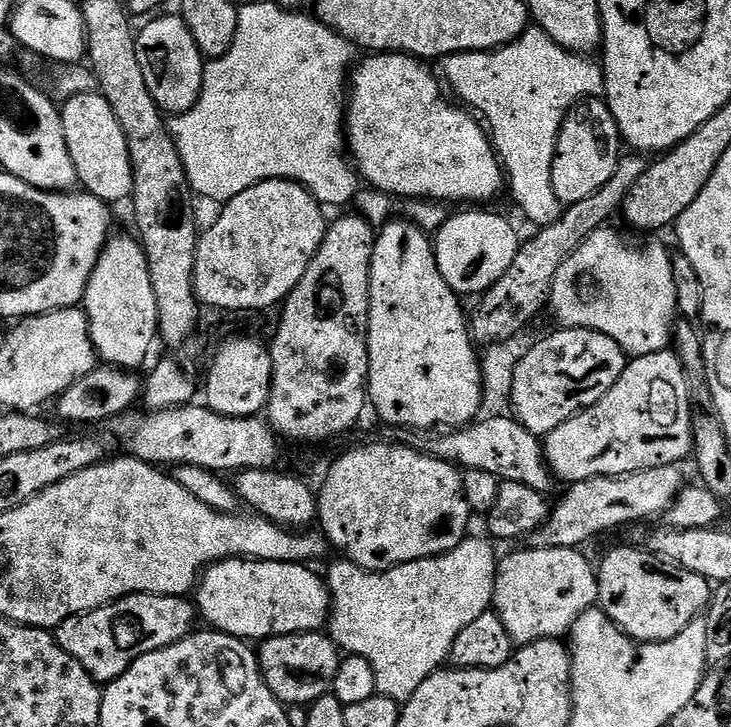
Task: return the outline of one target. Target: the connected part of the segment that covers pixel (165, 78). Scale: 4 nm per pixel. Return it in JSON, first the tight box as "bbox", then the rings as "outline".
{"bbox":[136,14,206,116],"outline":[[[168,14],[147,21],[147,25],[142,30],[139,29],[136,49],[151,97],[161,112],[173,116],[188,113],[197,104],[204,81],[206,62],[183,17],[178,14],[164,15]]]}

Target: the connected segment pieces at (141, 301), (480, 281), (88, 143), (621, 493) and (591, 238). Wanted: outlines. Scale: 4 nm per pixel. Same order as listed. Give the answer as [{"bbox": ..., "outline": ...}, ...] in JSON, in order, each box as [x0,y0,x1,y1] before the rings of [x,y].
[{"bbox":[82,235,160,369],"outline":[[[115,235],[107,247],[104,248],[98,260],[98,266],[94,266],[94,274],[90,276],[90,282],[86,286],[86,294],[82,301],[84,313],[88,315],[88,335],[92,338],[92,346],[96,350],[96,355],[105,365],[113,367],[123,367],[131,369],[139,369],[139,364],[147,358],[152,352],[152,343],[158,340],[158,329],[160,323],[158,322],[158,306],[154,302],[154,286],[150,286],[150,270],[148,269],[148,259],[144,253],[144,248],[141,246],[139,239],[128,236]]]},{"bbox":[435,210,518,297],"outline":[[[460,210],[449,215],[448,220],[435,233],[436,261],[442,278],[461,297],[483,294],[510,270],[518,247],[516,232],[500,216],[484,210]]]},{"bbox":[60,91,134,206],"outline":[[[99,91],[78,94],[63,101],[60,117],[66,150],[70,150],[76,179],[83,191],[98,197],[109,206],[115,206],[119,200],[127,201],[134,186],[130,150],[126,134],[122,134],[122,126],[118,126],[118,118],[114,118],[114,110],[110,110],[110,102],[106,102]]]},{"bbox":[532,464,686,549],"outline":[[[680,464],[654,466],[621,476],[595,476],[577,484],[567,485],[564,497],[551,505],[547,520],[532,533],[533,548],[568,547],[579,549],[591,536],[600,536],[622,524],[636,524],[639,520],[663,517],[677,494],[686,486]]]},{"bbox":[550,226,677,359],"outline":[[[605,226],[599,228],[593,234],[590,234],[579,244],[578,250],[574,252],[558,268],[558,273],[554,278],[554,286],[552,287],[552,295],[550,297],[550,312],[552,312],[557,320],[557,325],[563,328],[582,328],[582,329],[592,329],[595,332],[606,334],[607,337],[614,338],[620,346],[622,346],[625,355],[631,359],[636,359],[638,357],[645,357],[646,354],[654,354],[658,352],[665,351],[669,344],[671,343],[672,336],[672,325],[675,324],[677,311],[677,290],[674,289],[674,278],[673,278],[673,266],[672,266],[672,256],[670,251],[668,252],[665,244],[660,241],[659,237],[651,237],[648,244],[644,245],[642,248],[632,246],[627,244],[627,242],[614,230],[612,226]]]}]

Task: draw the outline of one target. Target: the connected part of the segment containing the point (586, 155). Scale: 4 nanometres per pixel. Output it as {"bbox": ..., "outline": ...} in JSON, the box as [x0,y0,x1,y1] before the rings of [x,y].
{"bbox":[552,98,621,205],"outline":[[[589,98],[576,103],[562,122],[556,143],[556,157],[552,163],[554,194],[561,205],[577,204],[582,202],[582,198],[590,198],[594,190],[602,190],[602,186],[610,182],[610,174],[614,174],[621,155],[620,127],[616,125],[614,114],[608,109],[607,103],[600,98]]]}

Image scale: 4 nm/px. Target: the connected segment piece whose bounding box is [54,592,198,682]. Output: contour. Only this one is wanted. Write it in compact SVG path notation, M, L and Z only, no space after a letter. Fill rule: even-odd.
M140 592L136 596L123 596L112 604L103 604L93 612L66 618L54 630L57 642L94 677L98 682L111 682L118 679L142 654L162 650L171 644L184 640L198 624L198 609L191 599L182 596L151 596Z

